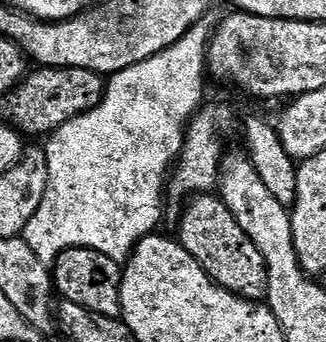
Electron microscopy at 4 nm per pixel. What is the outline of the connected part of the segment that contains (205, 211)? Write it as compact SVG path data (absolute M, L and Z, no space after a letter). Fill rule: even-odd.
M214 192L198 194L186 202L187 210L179 221L177 240L201 263L201 267L217 284L248 299L263 299L267 295L267 269L263 266L261 251L241 231L233 219L233 211L225 207L223 198ZM211 221L217 224L211 229Z

